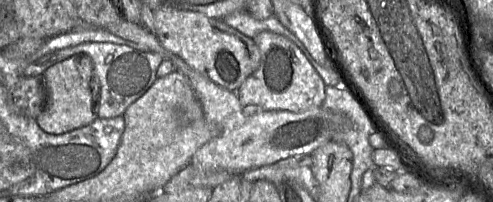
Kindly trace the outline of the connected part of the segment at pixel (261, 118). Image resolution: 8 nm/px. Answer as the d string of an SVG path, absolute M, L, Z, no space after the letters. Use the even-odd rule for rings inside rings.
M123 20L110 24L106 30L123 39L143 45L147 47L147 50L156 52L164 58L170 58L177 71L189 79L201 102L206 120L221 126L220 135L201 146L194 153L190 164L198 164L206 169L226 170L232 174L242 174L250 169L274 164L291 156L311 155L316 149L331 141L336 133L351 126L351 121L347 116L324 107L303 112L260 110L247 115L237 94L216 85L192 69L181 58L167 52L157 36L144 25Z

